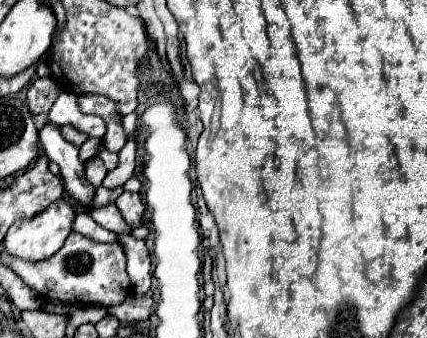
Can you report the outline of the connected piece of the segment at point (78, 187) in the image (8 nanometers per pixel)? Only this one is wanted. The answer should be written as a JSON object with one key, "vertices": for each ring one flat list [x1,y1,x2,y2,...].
{"vertices":[[48,121,40,129,40,143,44,149,44,155,50,161,56,161,60,165,60,175,64,179,66,191,80,201,86,207,92,207,94,187,84,179,84,165,78,157,78,147,64,139,60,125]]}

